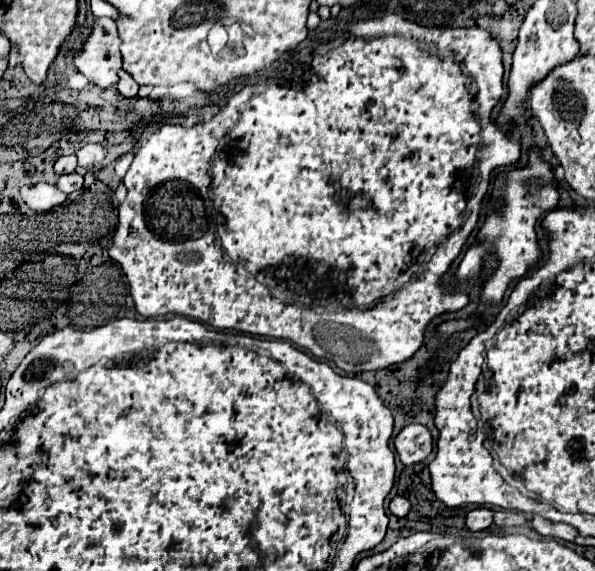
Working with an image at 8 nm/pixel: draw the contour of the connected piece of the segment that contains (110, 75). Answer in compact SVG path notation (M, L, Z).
M96 18L90 36L74 56L76 70L98 88L108 88L118 82L120 62L120 40L114 20Z

